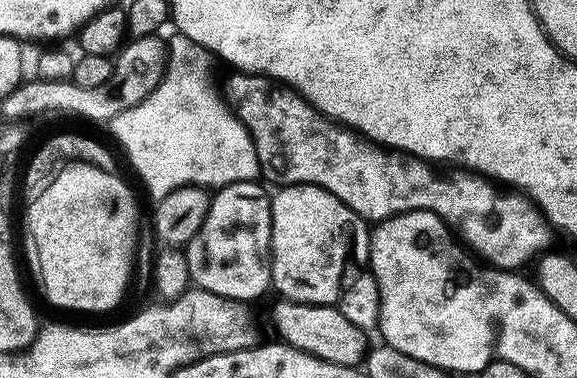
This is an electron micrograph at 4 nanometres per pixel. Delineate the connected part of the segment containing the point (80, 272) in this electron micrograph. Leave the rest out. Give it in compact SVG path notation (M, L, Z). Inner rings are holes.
M76 165L62 172L54 185L46 188L46 193L40 195L39 202L32 203L30 218L24 221L24 228L30 232L30 241L34 244L34 257L38 260L38 277L42 280L42 289L46 297L54 305L62 309L79 309L82 313L106 313L114 309L122 301L126 293L126 284L130 281L130 264L134 261L134 240L138 237L138 205L134 202L134 193L119 178L119 174L102 171L100 167Z

